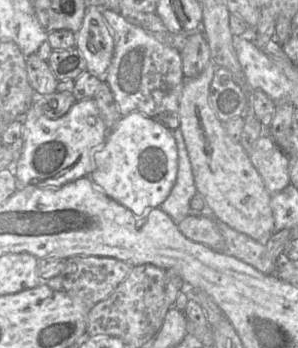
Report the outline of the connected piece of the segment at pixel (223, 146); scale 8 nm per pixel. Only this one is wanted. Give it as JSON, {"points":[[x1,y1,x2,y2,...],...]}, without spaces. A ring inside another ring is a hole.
{"points":[[210,64,198,77,186,79,179,101,179,128,182,132,197,193,204,197,211,215,231,228,248,235,258,242,264,242,275,232,274,217,270,207,272,195,266,190,264,182,252,165,248,153,226,132,223,122,218,119,209,102,209,87,215,73,215,65]]}

